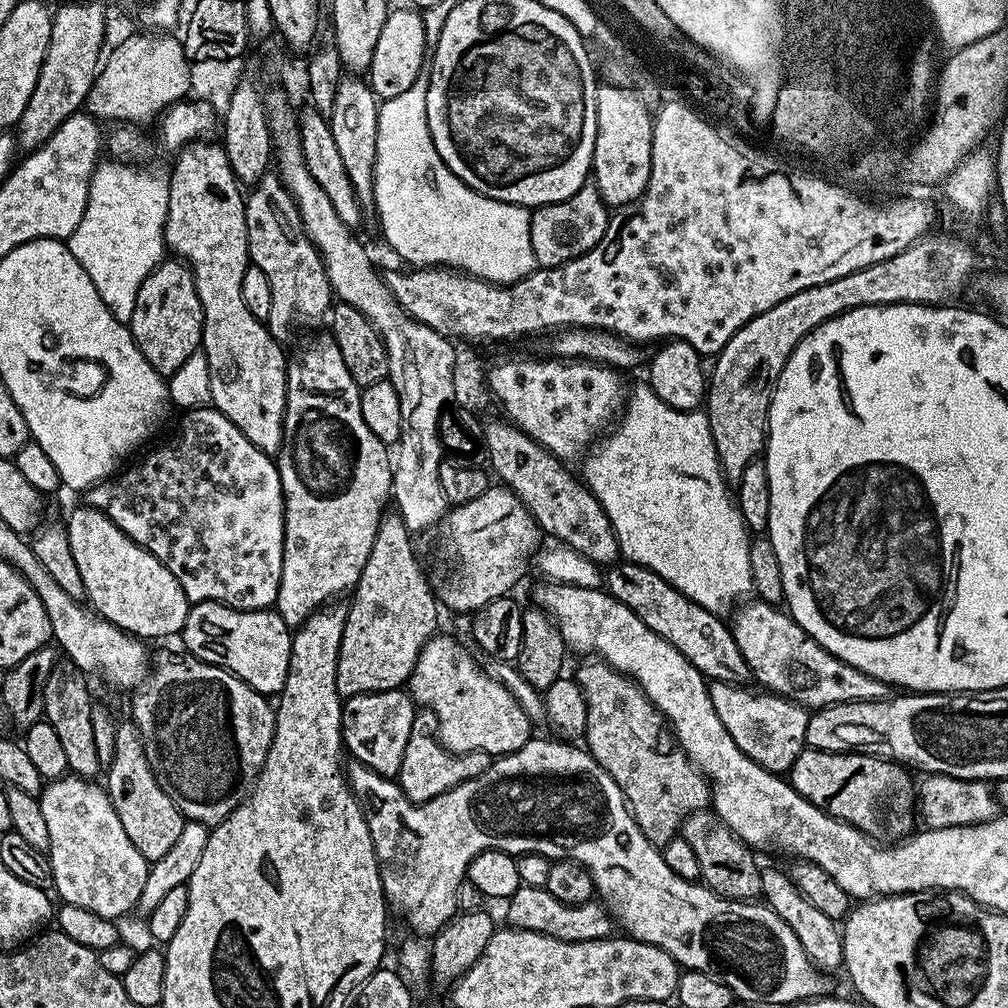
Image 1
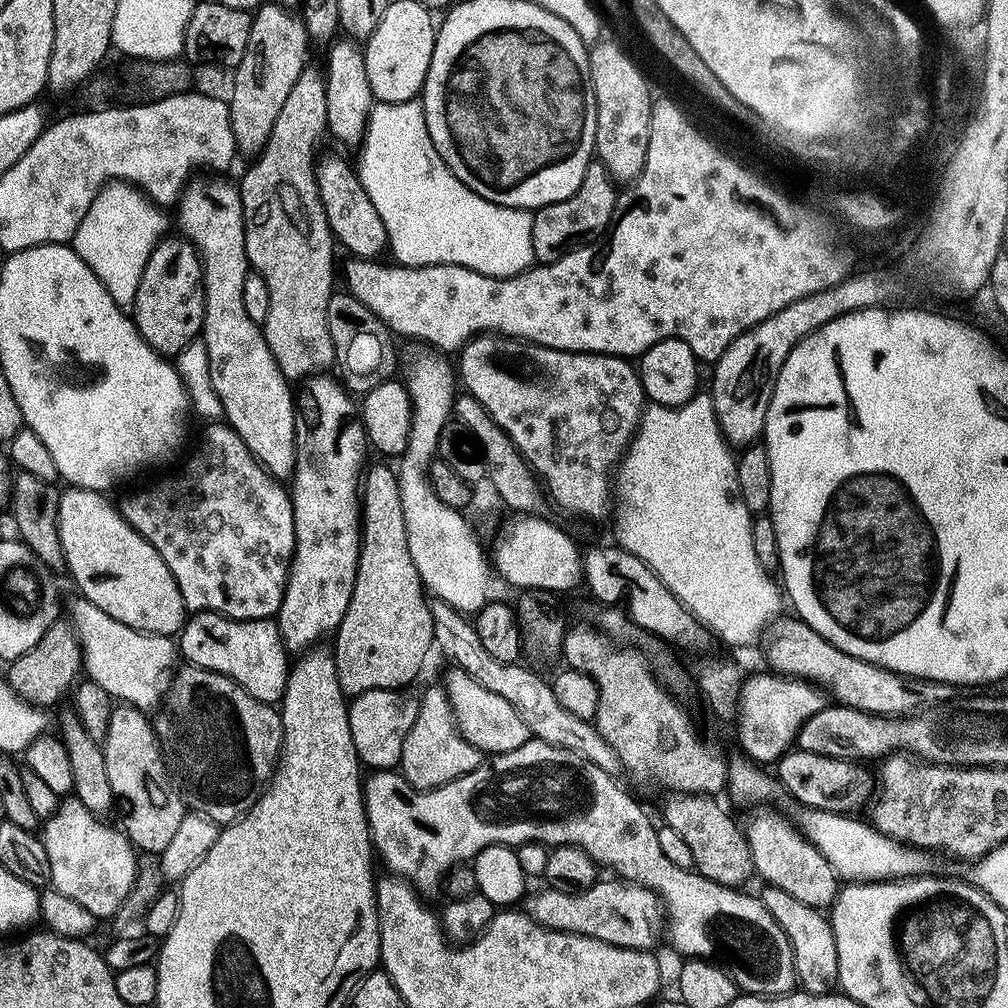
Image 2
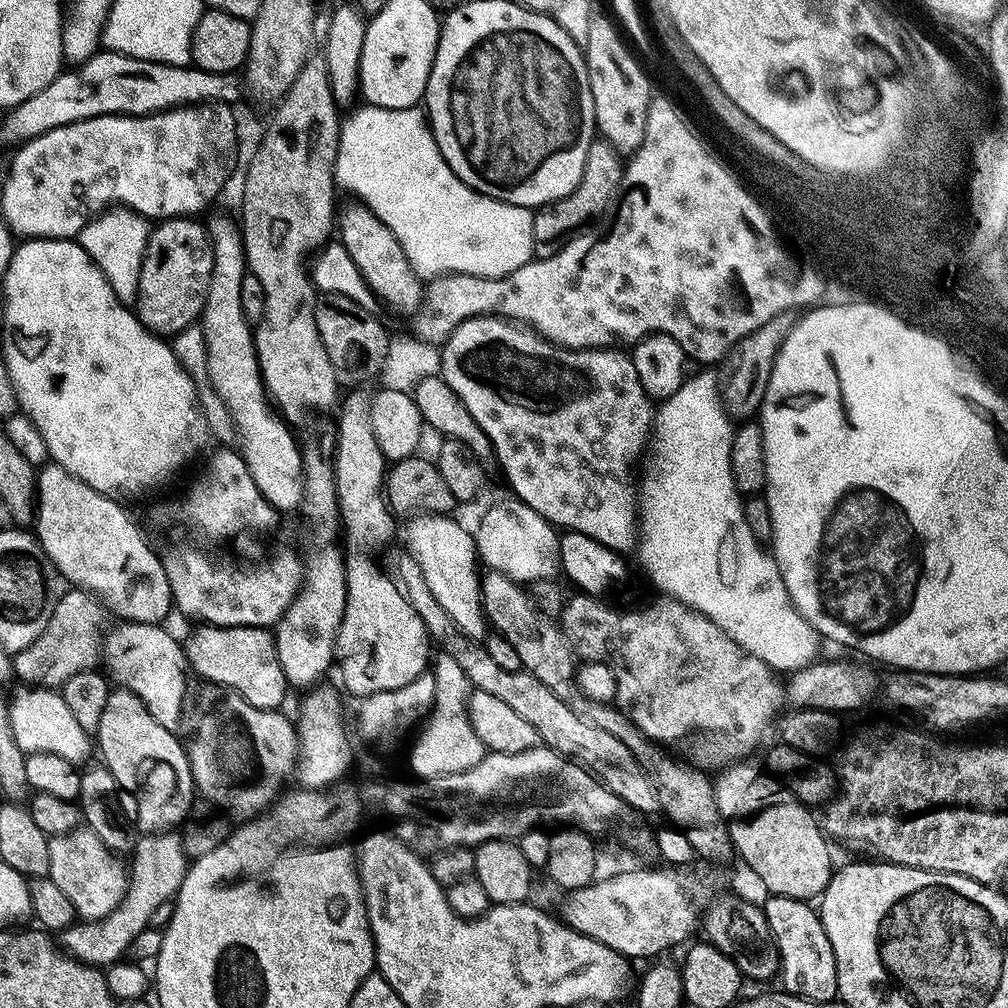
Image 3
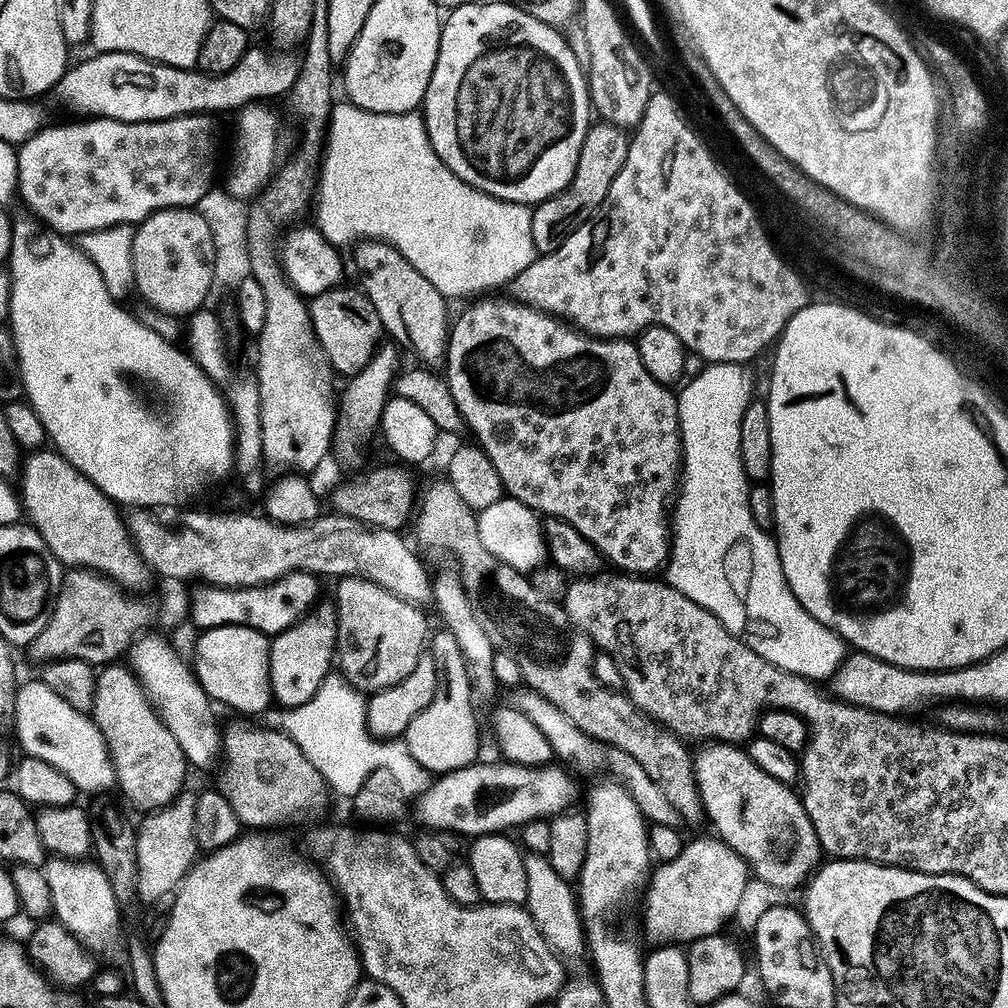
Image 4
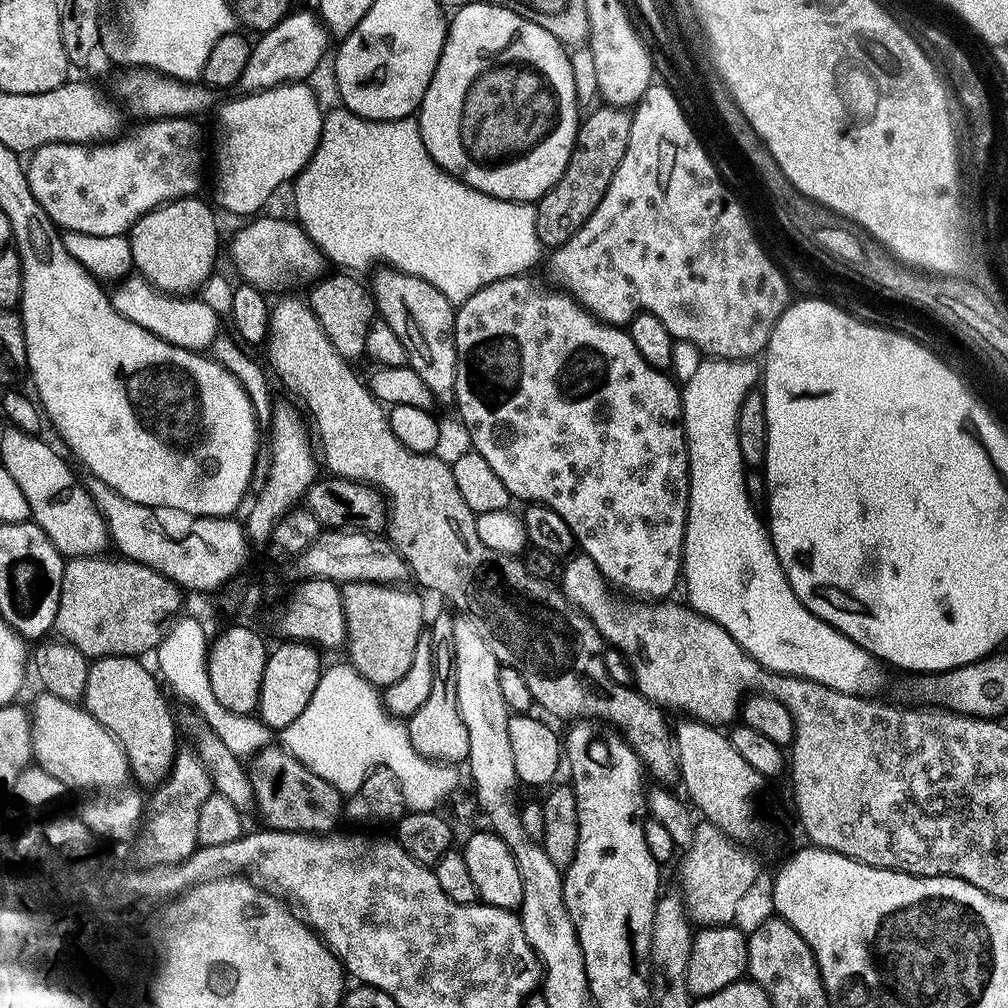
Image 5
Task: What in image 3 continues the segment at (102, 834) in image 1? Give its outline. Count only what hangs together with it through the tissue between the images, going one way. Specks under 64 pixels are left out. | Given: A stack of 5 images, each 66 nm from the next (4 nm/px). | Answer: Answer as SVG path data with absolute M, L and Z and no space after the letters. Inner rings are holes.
M87 826L77 827L75 830L64 833L63 836L51 837L50 846L50 870L48 876L52 879L58 890L72 903L73 913L77 917L87 920L101 920L106 914L110 914L119 906L120 899L128 888L128 878L125 865L120 865L121 857L111 852Z

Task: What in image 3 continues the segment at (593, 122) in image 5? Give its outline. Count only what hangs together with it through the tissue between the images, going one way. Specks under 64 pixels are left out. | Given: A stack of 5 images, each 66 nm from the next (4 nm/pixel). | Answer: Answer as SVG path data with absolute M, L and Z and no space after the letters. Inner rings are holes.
M603 138L593 139L592 148L586 154L586 166L582 170L582 178L578 182L578 186L574 186L574 190L570 190L570 194L566 194L560 200L556 200L552 204L542 204L533 211L533 257L550 258L554 254L558 254L558 250L562 250L562 246L568 244L566 242L562 242L562 245L556 244L554 240L558 240L558 236L562 236L564 232L568 232L576 226L578 226L579 232L583 232L589 226L595 225L617 199L623 177L624 164L621 157L608 147L608 143Z

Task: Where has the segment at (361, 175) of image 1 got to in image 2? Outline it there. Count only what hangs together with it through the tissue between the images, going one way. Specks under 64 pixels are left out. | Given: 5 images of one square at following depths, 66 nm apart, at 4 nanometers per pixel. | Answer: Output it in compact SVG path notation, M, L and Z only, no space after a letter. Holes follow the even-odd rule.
M340 38L333 43L326 53L328 59L328 69L323 69L325 79L326 98L330 103L326 106L327 131L336 140L341 140L344 144L359 145L364 138L364 131L368 129L368 116L374 107L373 94L370 90L370 78L366 78L366 62L364 61L363 47L351 38Z

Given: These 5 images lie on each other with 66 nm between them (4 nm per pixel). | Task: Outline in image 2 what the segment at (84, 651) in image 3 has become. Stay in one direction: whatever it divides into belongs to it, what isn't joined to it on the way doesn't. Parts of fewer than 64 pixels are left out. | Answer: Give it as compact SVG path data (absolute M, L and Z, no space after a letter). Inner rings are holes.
M58 618L52 623L50 630L46 630L46 634L38 638L33 648L11 661L7 668L6 679L14 694L21 696L28 704L34 704L41 710L48 710L64 691L67 693L77 683L81 675L80 639L76 637L76 631L67 619Z

